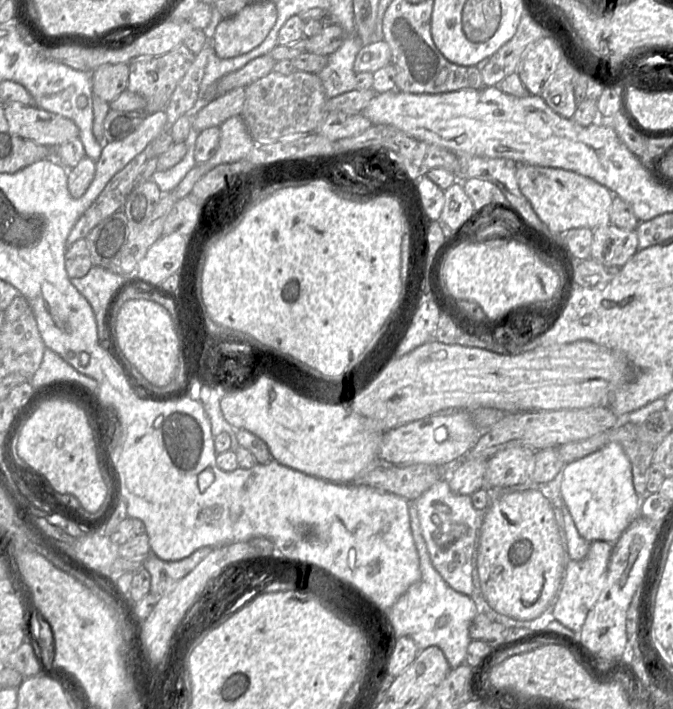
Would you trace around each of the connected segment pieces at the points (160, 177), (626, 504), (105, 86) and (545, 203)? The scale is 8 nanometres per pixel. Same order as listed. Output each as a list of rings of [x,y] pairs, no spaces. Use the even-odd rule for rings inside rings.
[[[191,126],[189,136],[185,140],[187,152],[183,159],[172,168],[165,171],[156,170],[152,175],[151,180],[158,185],[161,192],[171,193],[197,164],[194,157],[197,134],[198,132]]]
[[[611,442],[590,455],[565,464],[561,495],[579,534],[587,542],[615,543],[640,516],[642,497],[633,486],[631,462],[617,442]]]
[[[128,63],[102,64],[91,72],[92,94],[109,103],[127,87]]]
[[[519,164],[516,178],[520,191],[553,234],[563,235],[574,228],[596,229],[610,224],[610,207],[614,195],[589,177],[560,168]]]

